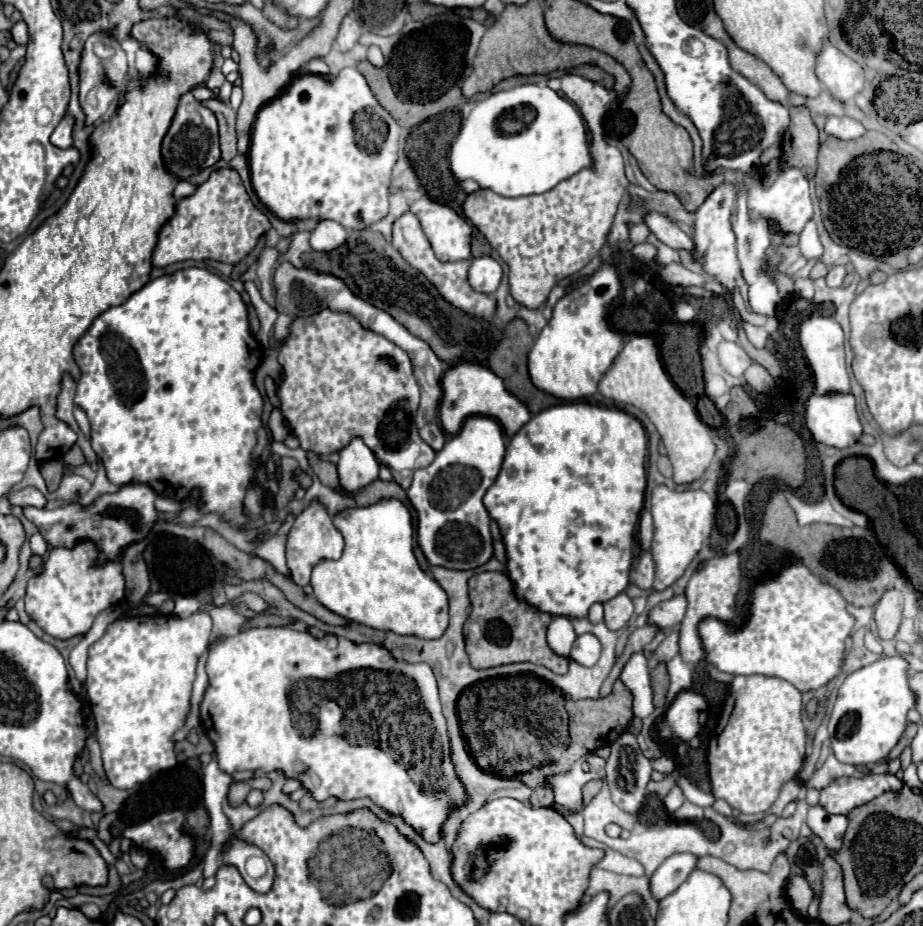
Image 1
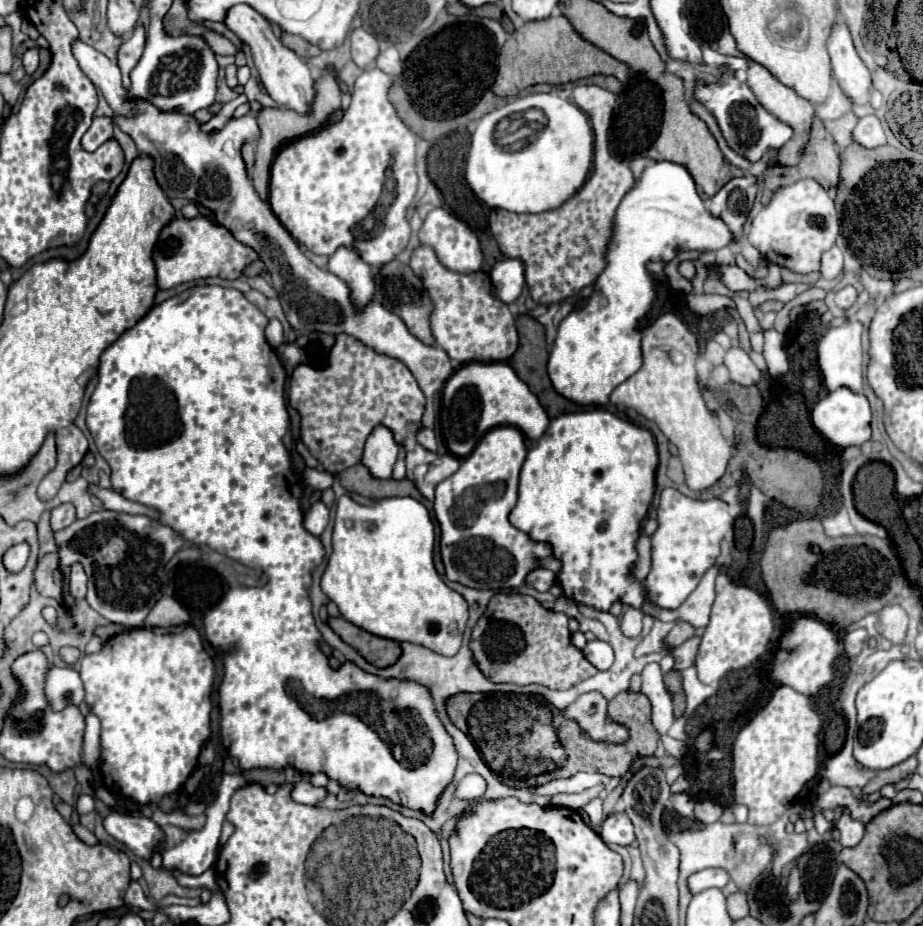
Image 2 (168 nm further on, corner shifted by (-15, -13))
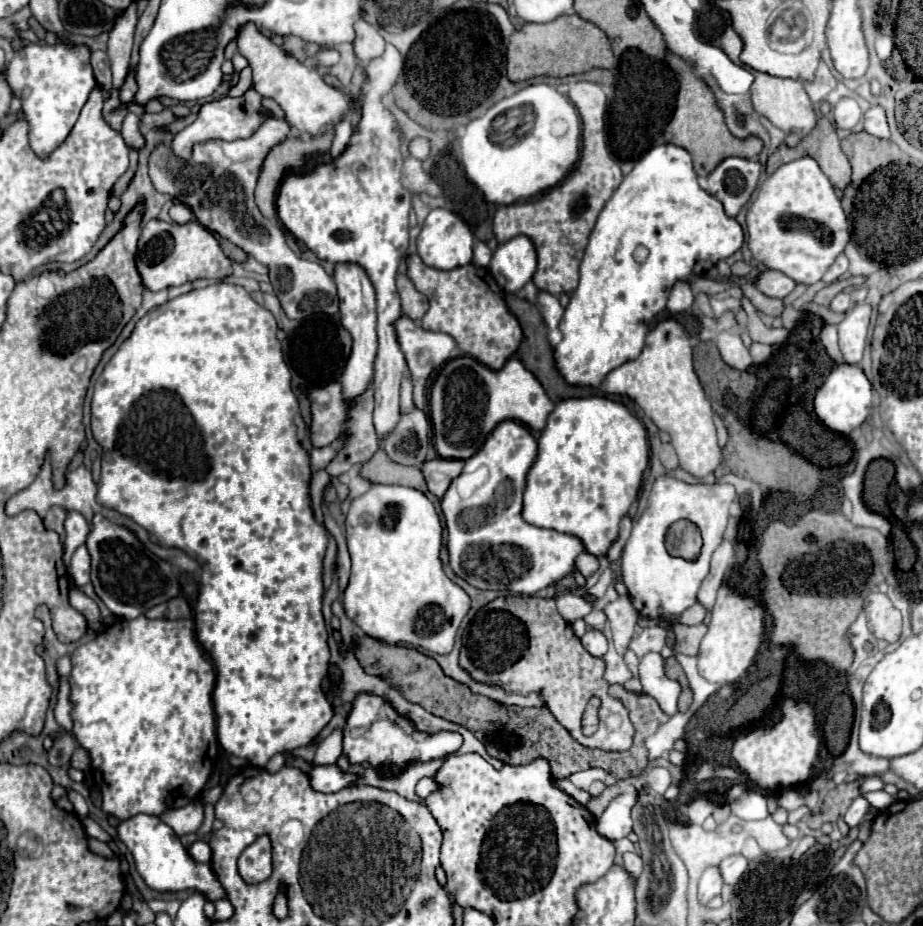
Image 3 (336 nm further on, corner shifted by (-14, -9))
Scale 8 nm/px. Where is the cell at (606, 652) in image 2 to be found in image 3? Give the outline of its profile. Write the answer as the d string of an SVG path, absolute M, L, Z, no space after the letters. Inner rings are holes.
M588 629L580 641L582 641L584 649L586 649L590 655L594 655L594 657L602 657L602 655L606 653L606 649L608 649L606 637L604 637L602 631L598 631L598 629Z

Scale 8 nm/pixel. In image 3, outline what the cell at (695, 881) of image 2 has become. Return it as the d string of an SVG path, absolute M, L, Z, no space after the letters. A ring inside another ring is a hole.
M732 855L732 857L726 857L722 863L720 863L720 869L722 869L722 877L728 885L736 885L742 877L742 873L748 869L748 859L744 855Z

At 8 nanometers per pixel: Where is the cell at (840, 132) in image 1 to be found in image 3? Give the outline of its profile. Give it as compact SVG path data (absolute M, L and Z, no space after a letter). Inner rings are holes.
M880 105L870 107L864 113L864 129L880 139L890 139L890 129L888 129L888 121L886 121L886 113Z

